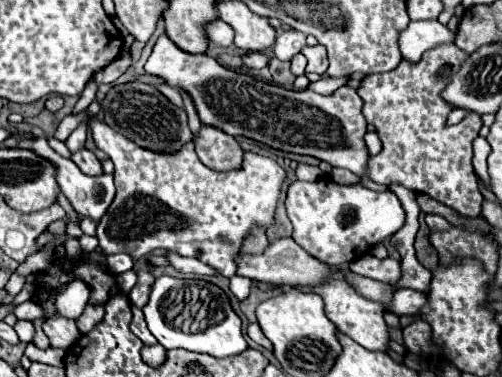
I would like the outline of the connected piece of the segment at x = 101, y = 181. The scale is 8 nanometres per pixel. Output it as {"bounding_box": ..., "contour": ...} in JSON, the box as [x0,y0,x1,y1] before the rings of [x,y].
{"bounding_box":[19,137,115,221],"contour":[[[39,137],[37,141],[21,141],[19,147],[25,147],[25,149],[37,149],[37,155],[53,161],[53,165],[57,167],[57,181],[59,181],[59,187],[61,187],[61,193],[71,201],[73,209],[81,215],[81,217],[89,217],[91,221],[101,221],[101,217],[107,213],[107,205],[113,201],[113,195],[115,195],[115,185],[113,185],[113,175],[97,175],[97,177],[89,177],[85,173],[81,173],[81,169],[71,161],[71,159],[65,159],[61,155],[57,155],[45,137]]]}

